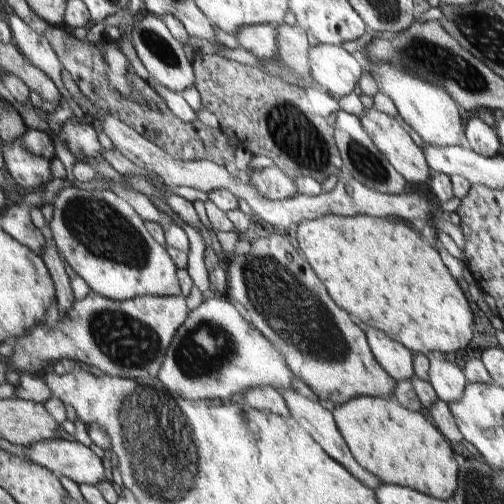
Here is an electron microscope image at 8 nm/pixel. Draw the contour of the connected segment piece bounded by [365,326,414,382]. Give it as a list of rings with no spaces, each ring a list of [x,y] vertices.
[[[366,326],[365,331],[373,354],[387,374],[392,375],[397,382],[414,377],[410,350],[407,350],[401,343],[387,338],[377,328]]]

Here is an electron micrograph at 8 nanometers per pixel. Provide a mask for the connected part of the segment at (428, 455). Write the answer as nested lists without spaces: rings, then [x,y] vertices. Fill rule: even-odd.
[[[359,396],[333,409],[339,430],[351,449],[353,456],[365,470],[378,476],[382,483],[409,487],[436,499],[446,500],[457,486],[457,464],[445,438],[427,422],[423,412],[413,412],[391,398]]]

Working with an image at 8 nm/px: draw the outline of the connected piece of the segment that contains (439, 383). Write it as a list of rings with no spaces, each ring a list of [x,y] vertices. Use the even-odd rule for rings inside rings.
[[[428,355],[429,384],[437,396],[445,404],[451,404],[463,398],[463,390],[467,380],[463,371],[456,364],[445,361],[441,355]]]

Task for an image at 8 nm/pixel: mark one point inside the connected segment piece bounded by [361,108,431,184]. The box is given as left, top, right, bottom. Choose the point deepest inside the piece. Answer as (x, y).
(405, 157)

